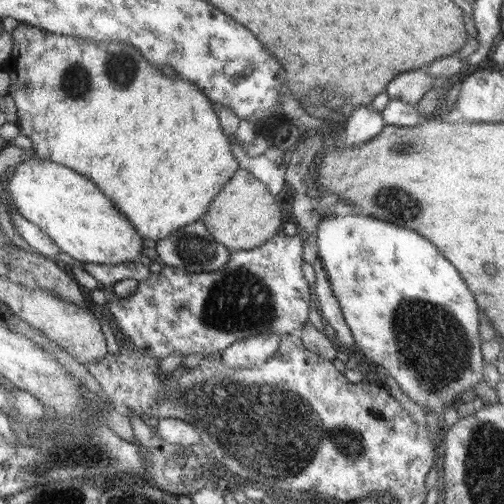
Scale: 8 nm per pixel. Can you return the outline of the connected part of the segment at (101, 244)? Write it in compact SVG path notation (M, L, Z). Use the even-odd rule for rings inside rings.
M35 152L8 174L10 204L26 220L43 230L59 250L83 263L117 265L138 262L143 238L132 223L98 190L94 182L57 162L40 158Z

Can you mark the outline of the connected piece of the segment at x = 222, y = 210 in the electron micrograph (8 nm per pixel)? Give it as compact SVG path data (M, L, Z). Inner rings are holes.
M244 168L232 175L200 221L207 226L212 240L230 251L252 250L262 246L273 236L280 234L284 226L280 197L273 195L265 184Z

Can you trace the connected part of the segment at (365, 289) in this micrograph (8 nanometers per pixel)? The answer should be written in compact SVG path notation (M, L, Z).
M361 213L324 217L318 223L316 233L317 255L326 270L334 296L339 301L344 321L349 326L356 347L368 360L374 362L374 370L378 370L379 372L388 371L388 374L396 381L400 390L408 398L419 404L424 411L427 410L427 412L437 412L440 414L438 422L442 422L444 408L448 408L451 405L456 406L461 392L468 391L469 389L474 390L474 387L482 382L482 369L484 369L485 364L481 352L483 341L480 339L478 329L480 322L478 320L479 308L472 291L466 286L466 282L460 278L461 274L459 270L454 268L454 265L450 264L445 256L442 256L441 251L432 242L426 240L426 238L422 238L415 230L408 230L404 226L396 226L391 222L384 222L377 218L366 217Z

